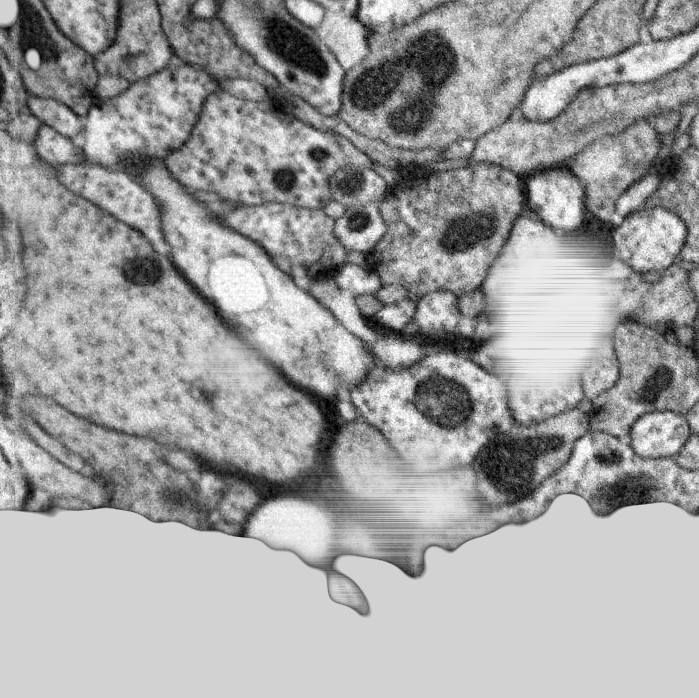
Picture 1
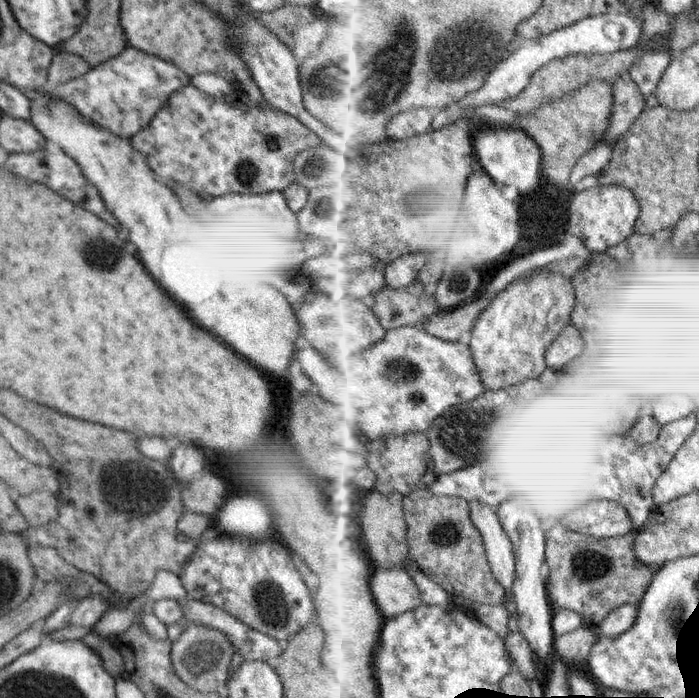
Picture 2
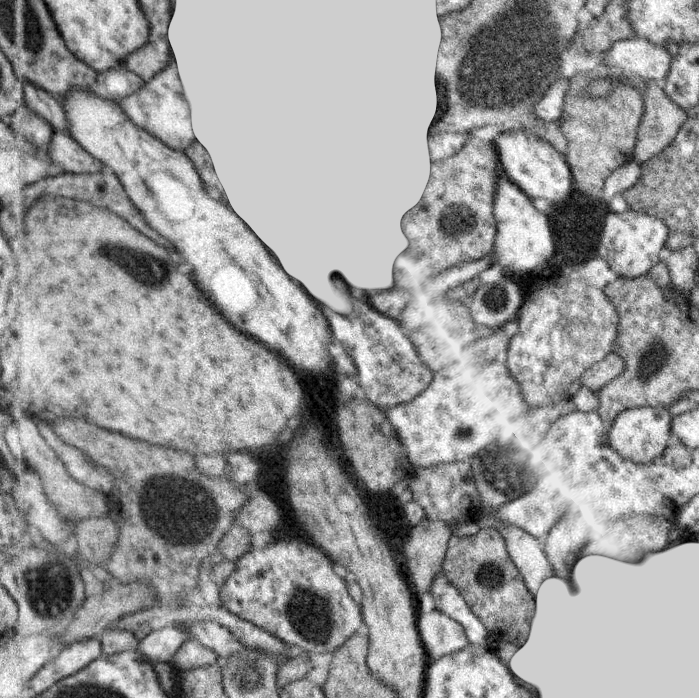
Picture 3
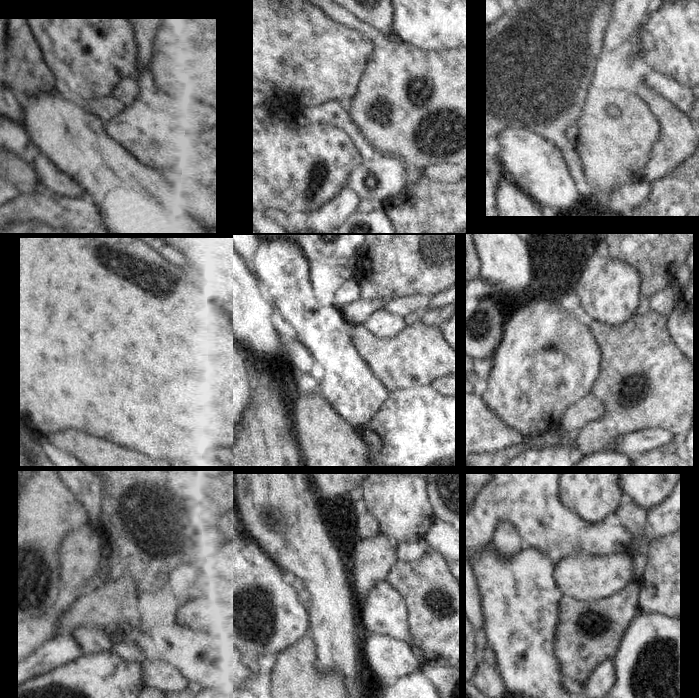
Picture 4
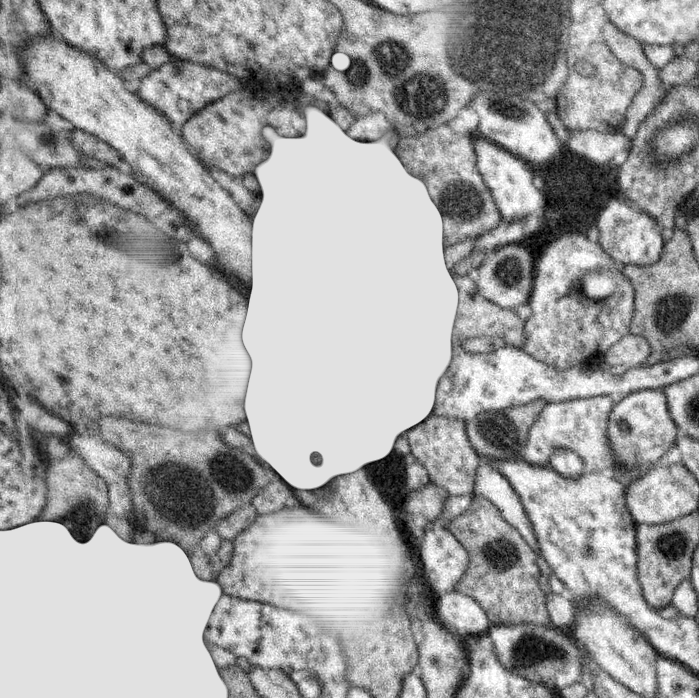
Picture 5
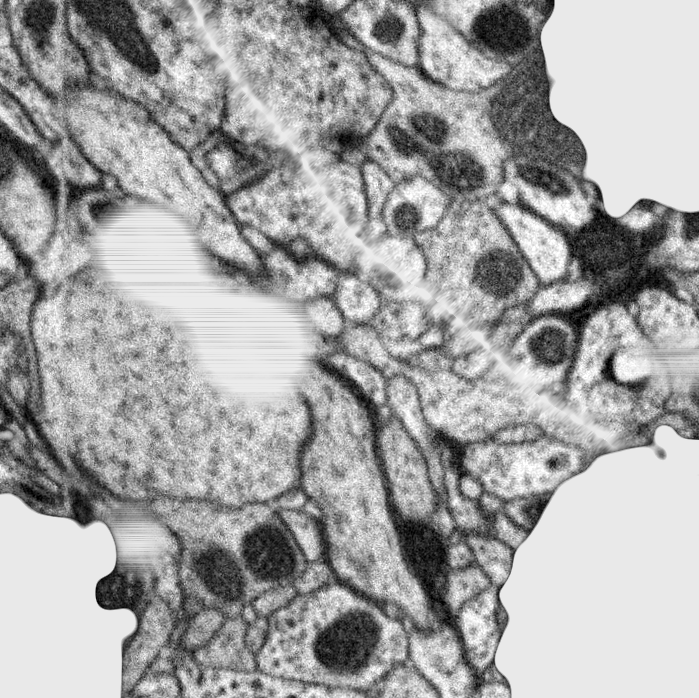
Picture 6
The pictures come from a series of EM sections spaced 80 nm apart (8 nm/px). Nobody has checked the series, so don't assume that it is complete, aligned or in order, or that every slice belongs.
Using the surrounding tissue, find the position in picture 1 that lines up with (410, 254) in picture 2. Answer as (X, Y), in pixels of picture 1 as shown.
(451, 283)

